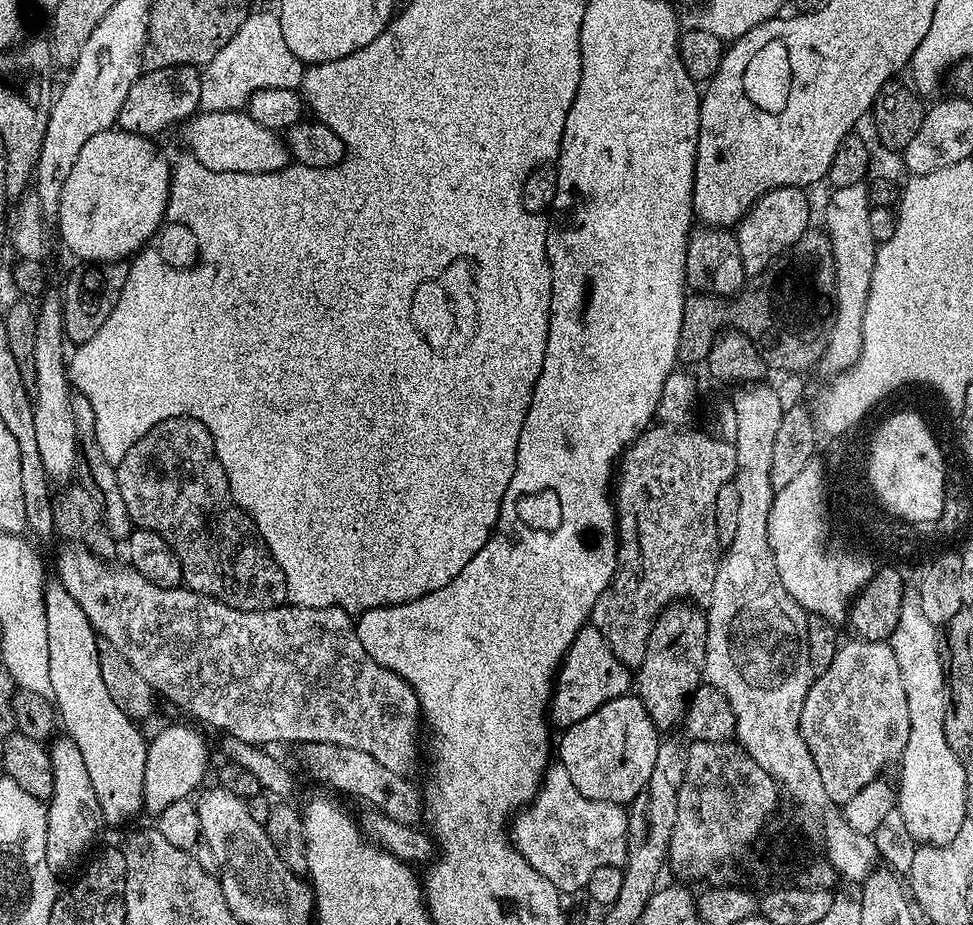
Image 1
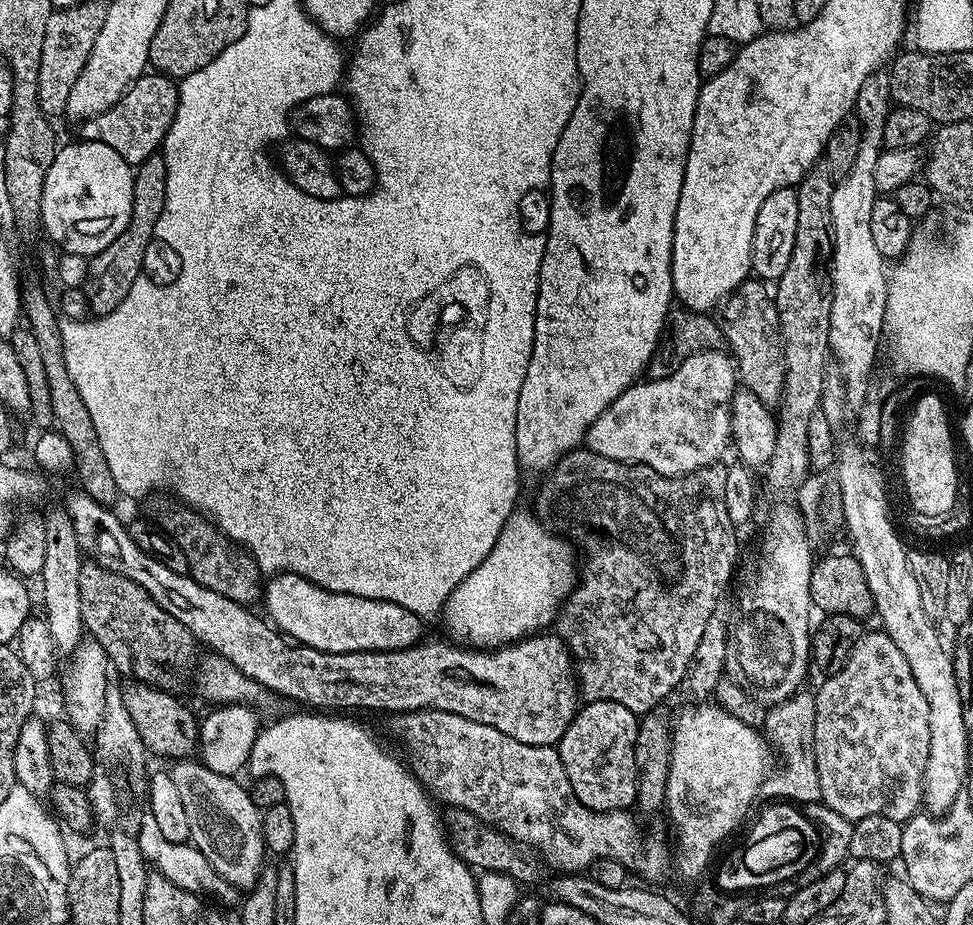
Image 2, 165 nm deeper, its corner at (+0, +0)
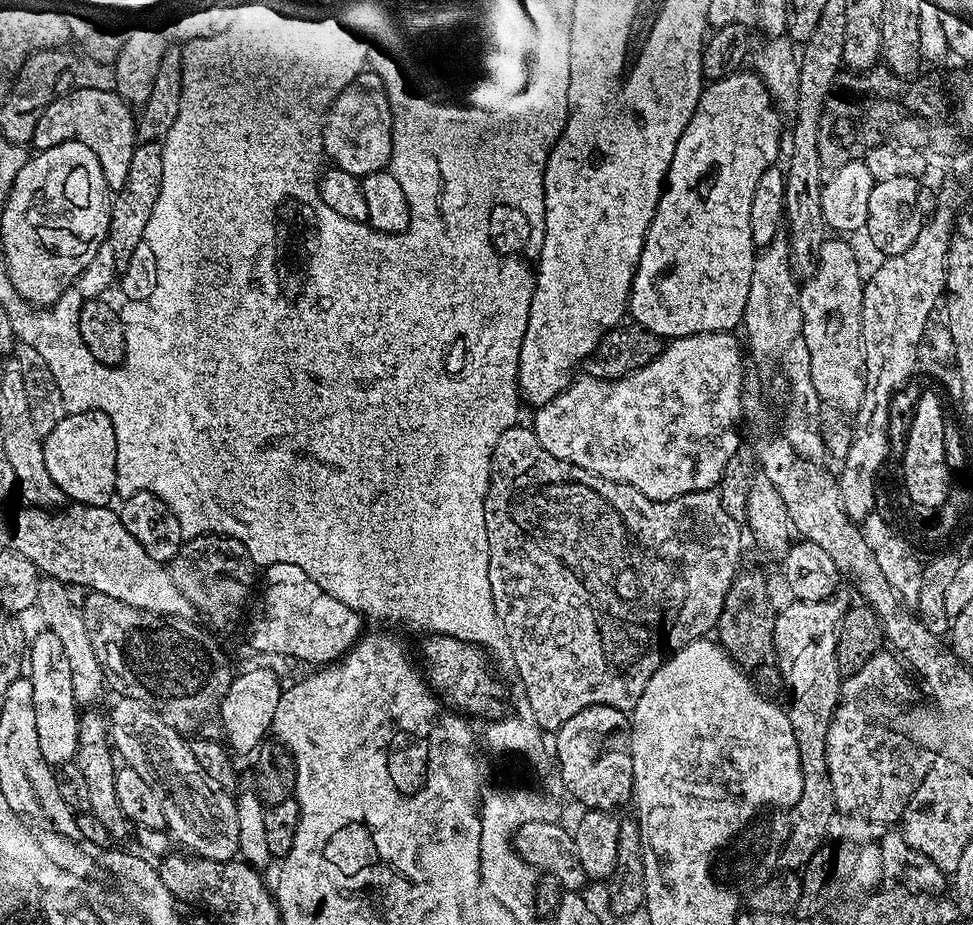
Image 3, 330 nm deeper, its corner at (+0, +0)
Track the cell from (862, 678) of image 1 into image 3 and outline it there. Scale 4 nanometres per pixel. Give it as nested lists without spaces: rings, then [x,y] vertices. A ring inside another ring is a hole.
[[[882,650],[878,654],[874,654],[874,658],[870,658],[870,662],[866,662],[866,666],[862,666],[862,670],[858,670],[853,676],[843,677],[840,686],[840,700],[836,703],[836,713],[832,716],[830,730],[826,736],[826,766],[830,770],[830,786],[834,786],[834,802],[837,813],[861,816],[864,819],[869,819],[870,822],[882,823],[887,826],[895,825],[892,823],[895,820],[897,823],[903,817],[908,803],[912,800],[914,790],[918,790],[922,778],[926,778],[926,774],[930,774],[930,766],[934,766],[934,762],[942,755],[943,748],[940,747],[946,744],[944,726],[940,722],[935,707],[925,699],[919,687],[916,689],[908,681],[907,675],[909,676],[909,673],[906,671],[905,665],[891,651]]]

